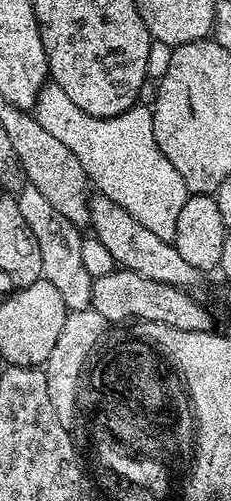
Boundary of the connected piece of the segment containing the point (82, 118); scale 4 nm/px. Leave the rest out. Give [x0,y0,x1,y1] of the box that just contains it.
[32,83,188,242]

